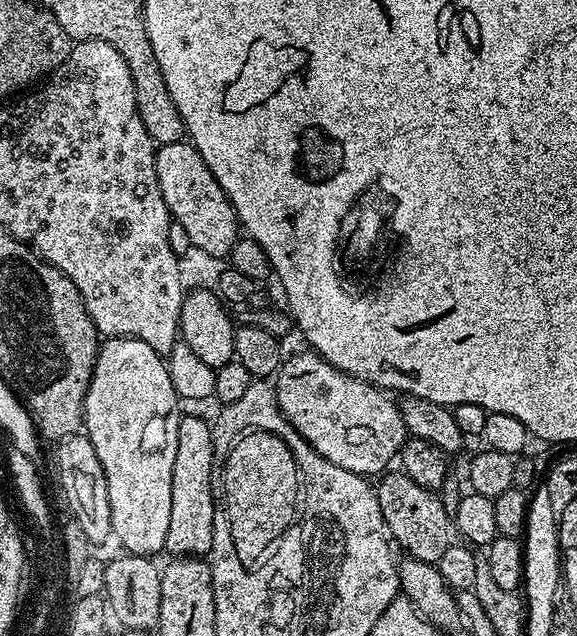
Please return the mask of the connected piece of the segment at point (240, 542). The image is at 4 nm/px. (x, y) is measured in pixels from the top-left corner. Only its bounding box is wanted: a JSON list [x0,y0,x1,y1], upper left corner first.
[221,429,301,567]

